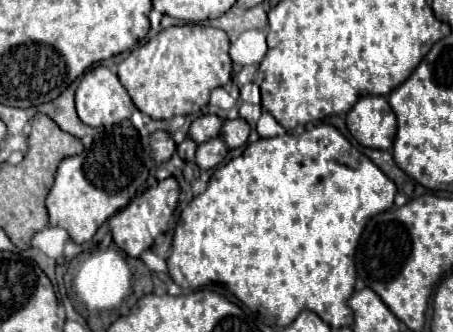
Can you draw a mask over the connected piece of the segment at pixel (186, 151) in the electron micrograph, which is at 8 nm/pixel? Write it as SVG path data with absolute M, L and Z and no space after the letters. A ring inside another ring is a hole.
M185 138L185 140L177 146L177 154L179 154L183 160L193 160L193 158L195 158L195 152L197 152L197 144L195 144L191 138Z

